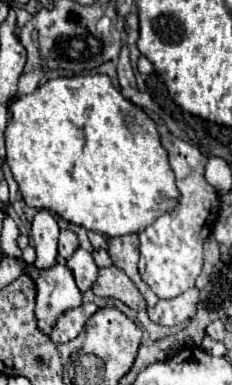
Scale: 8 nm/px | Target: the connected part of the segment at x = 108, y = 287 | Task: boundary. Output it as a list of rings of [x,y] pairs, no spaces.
[[[106,267],[106,269],[98,269],[98,279],[92,285],[94,295],[98,297],[110,297],[110,299],[118,299],[122,303],[126,303],[132,309],[144,309],[146,301],[140,295],[140,291],[136,289],[136,285],[128,279],[128,275],[124,271],[120,271],[118,267]]]

